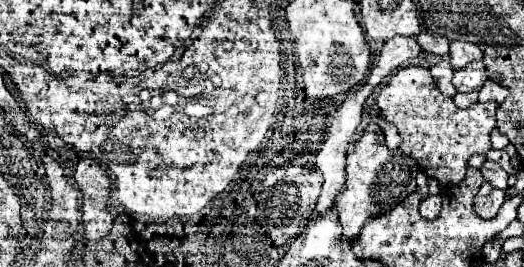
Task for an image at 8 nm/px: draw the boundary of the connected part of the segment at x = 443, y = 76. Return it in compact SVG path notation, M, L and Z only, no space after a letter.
M443 59L443 61L439 61L437 65L433 65L429 71L431 71L431 75L433 75L433 79L435 79L435 83L437 83L437 87L439 87L439 91L441 91L443 95L453 97L453 95L457 93L457 89L455 89L453 83L451 83L453 69L451 69L449 61Z

